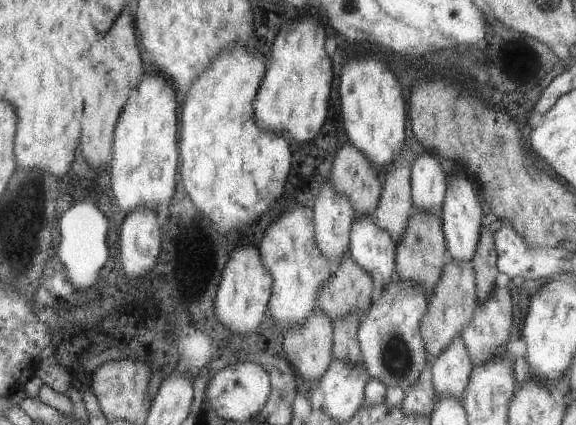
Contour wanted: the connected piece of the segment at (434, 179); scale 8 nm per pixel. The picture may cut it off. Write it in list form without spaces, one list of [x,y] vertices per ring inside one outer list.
[[[433,153],[414,156],[411,168],[411,196],[414,208],[440,214],[446,194],[447,177]]]

